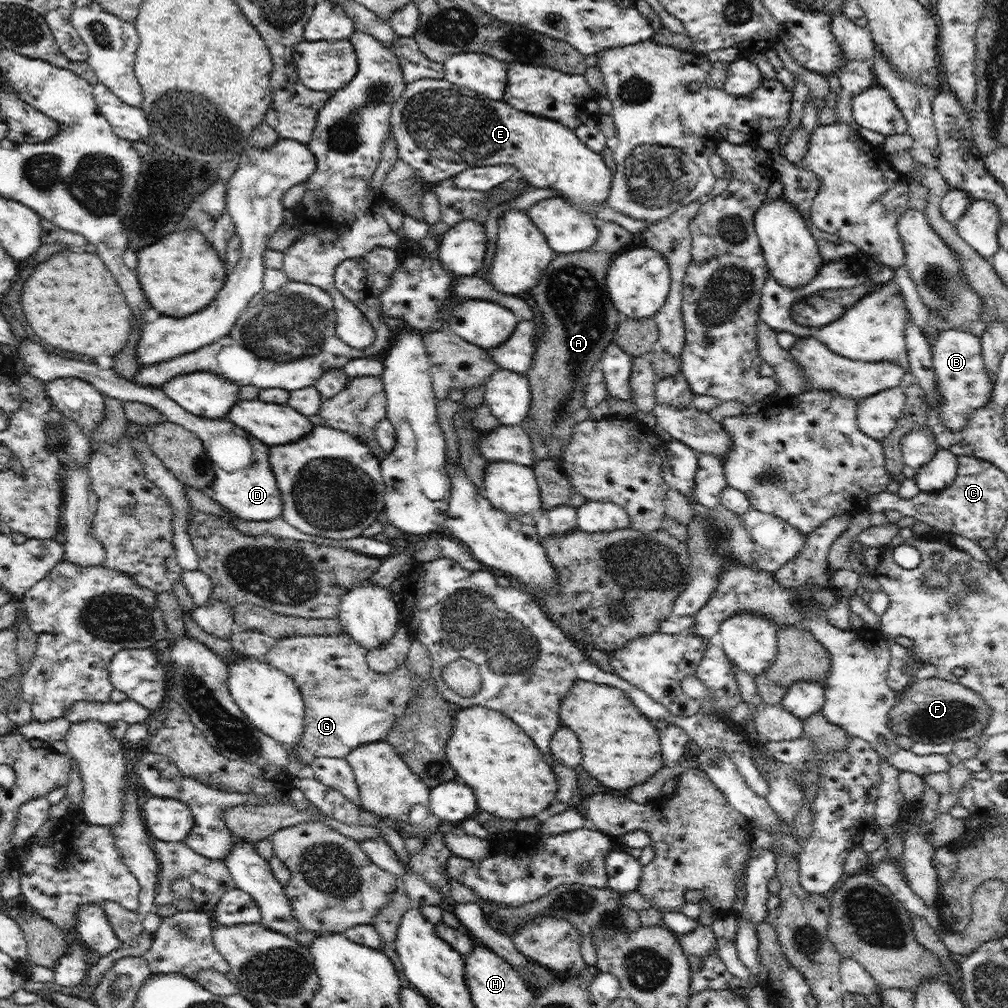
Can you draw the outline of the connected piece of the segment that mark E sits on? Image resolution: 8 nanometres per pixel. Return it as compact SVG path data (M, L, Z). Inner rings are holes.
M419 78L414 82L409 82L406 86L406 90L404 90L404 94L402 94L399 100L394 103L394 106L392 106L389 121L391 122L392 134L396 138L398 156L400 159L405 160L414 169L415 175L418 178L418 180L416 180L417 184L430 182L430 184L434 185L442 180L446 180L447 178L460 174L463 170L468 170L474 167L494 166L499 164L512 165L517 168L517 174L522 176L529 185L535 186L536 188L551 188L552 190L555 190L557 194L561 194L561 196L570 202L572 206L575 206L578 210L581 210L586 214L590 214L594 217L596 222L600 223L595 215L595 206L598 206L601 202L607 201L615 172L612 172L612 170L606 166L602 159L602 154L590 150L588 146L586 146L576 136L576 133L573 133L572 130L566 128L566 126L561 124L561 122L556 122L555 120L550 120L549 118L544 118L542 116L532 114L531 112L516 110L511 104L508 104L501 99L493 99L485 97L483 93L464 90L461 87L454 85L452 82L448 82L445 78Z

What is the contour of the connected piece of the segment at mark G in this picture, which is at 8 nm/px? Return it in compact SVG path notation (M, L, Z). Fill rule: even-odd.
M348 633L324 635L293 635L276 641L276 646L260 659L292 677L299 686L305 702L303 736L299 745L311 757L346 758L360 745L384 741L397 718L403 717L421 687L421 678L412 674L405 662L390 674L372 670L367 664L367 649L358 644Z

